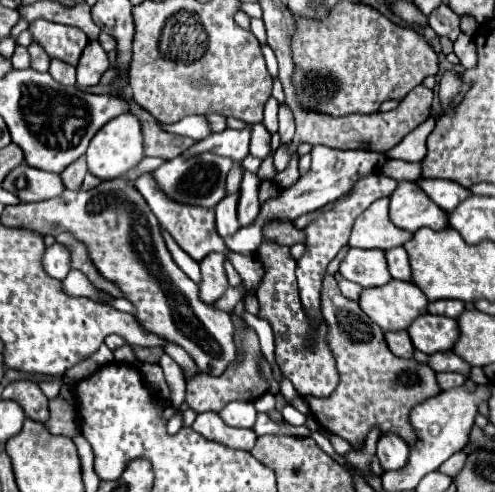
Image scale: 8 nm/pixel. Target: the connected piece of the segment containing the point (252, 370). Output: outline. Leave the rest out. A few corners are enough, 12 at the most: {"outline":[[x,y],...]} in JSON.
{"outline":[[235,315],[235,359],[219,377],[197,371],[185,401],[197,413],[255,401],[269,389],[259,337]]}

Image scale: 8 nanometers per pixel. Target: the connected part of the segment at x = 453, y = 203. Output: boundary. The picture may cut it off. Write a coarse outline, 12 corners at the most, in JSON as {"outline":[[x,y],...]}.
{"outline":[[419,179],[419,187],[447,213],[471,191],[455,181]]}

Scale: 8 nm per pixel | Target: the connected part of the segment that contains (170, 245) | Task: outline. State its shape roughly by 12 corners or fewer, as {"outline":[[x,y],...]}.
{"outline":[[163,231],[173,261],[195,281],[201,281],[201,269],[183,249]]}

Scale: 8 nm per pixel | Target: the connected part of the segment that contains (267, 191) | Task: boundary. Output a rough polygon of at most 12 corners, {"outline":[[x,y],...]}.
{"outline":[[273,181],[259,185],[259,203],[269,201],[281,189]]}

